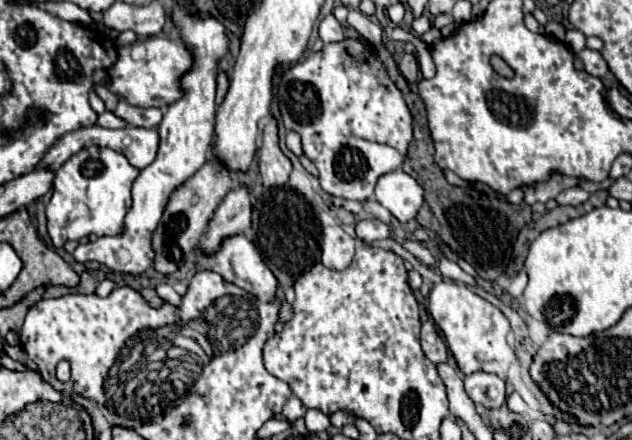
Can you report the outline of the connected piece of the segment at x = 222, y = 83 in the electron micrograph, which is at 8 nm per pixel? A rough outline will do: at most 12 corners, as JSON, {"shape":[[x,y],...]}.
{"shape":[[218,72],[216,78],[216,102],[224,100],[229,87],[226,72]]}

